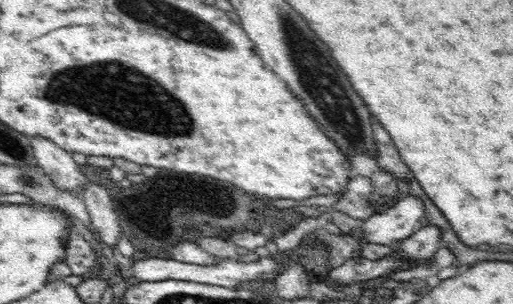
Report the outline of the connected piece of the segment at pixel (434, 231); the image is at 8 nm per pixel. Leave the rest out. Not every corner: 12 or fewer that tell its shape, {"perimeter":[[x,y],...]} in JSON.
{"perimeter":[[427,225],[397,241],[387,256],[429,259],[442,247],[441,229]]}

